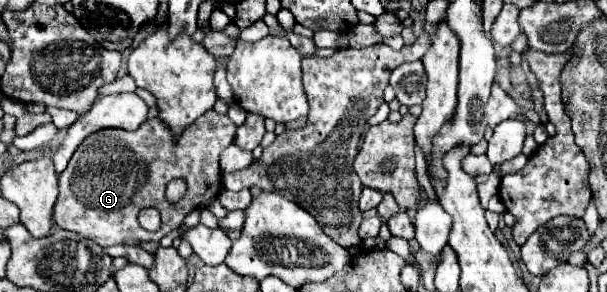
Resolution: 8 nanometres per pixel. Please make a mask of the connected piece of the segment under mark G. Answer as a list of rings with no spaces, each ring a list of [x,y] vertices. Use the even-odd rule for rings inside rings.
[[[209,110],[197,122],[193,122],[185,132],[179,136],[177,144],[173,144],[173,134],[158,117],[148,119],[135,132],[127,130],[101,130],[89,136],[73,154],[69,166],[59,176],[59,198],[53,208],[53,220],[59,228],[83,234],[97,242],[99,246],[107,248],[113,244],[139,244],[143,240],[159,242],[165,234],[179,228],[183,218],[199,208],[207,206],[213,196],[219,194],[221,188],[221,170],[219,170],[219,154],[223,148],[233,144],[237,126],[227,118]],[[173,178],[183,178],[187,182],[187,192],[179,202],[167,202],[165,186]],[[143,208],[157,208],[161,214],[161,228],[157,232],[147,232],[139,226],[137,216]]]

